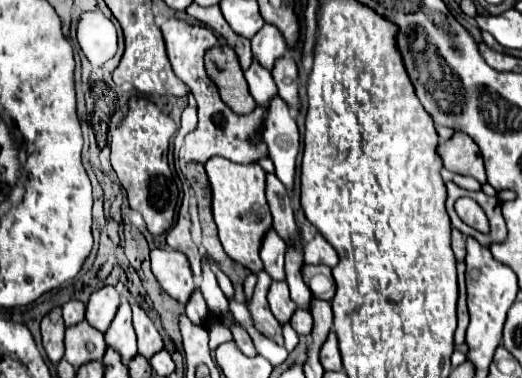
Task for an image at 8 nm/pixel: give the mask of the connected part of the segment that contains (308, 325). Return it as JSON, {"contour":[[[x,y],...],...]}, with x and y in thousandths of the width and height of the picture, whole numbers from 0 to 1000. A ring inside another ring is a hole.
{"contour":[[[567,820],[563,836],[556,841],[556,857],[559,868],[571,878],[571,889],[590,889],[594,873],[598,873],[598,836],[586,825],[586,820]]]}

